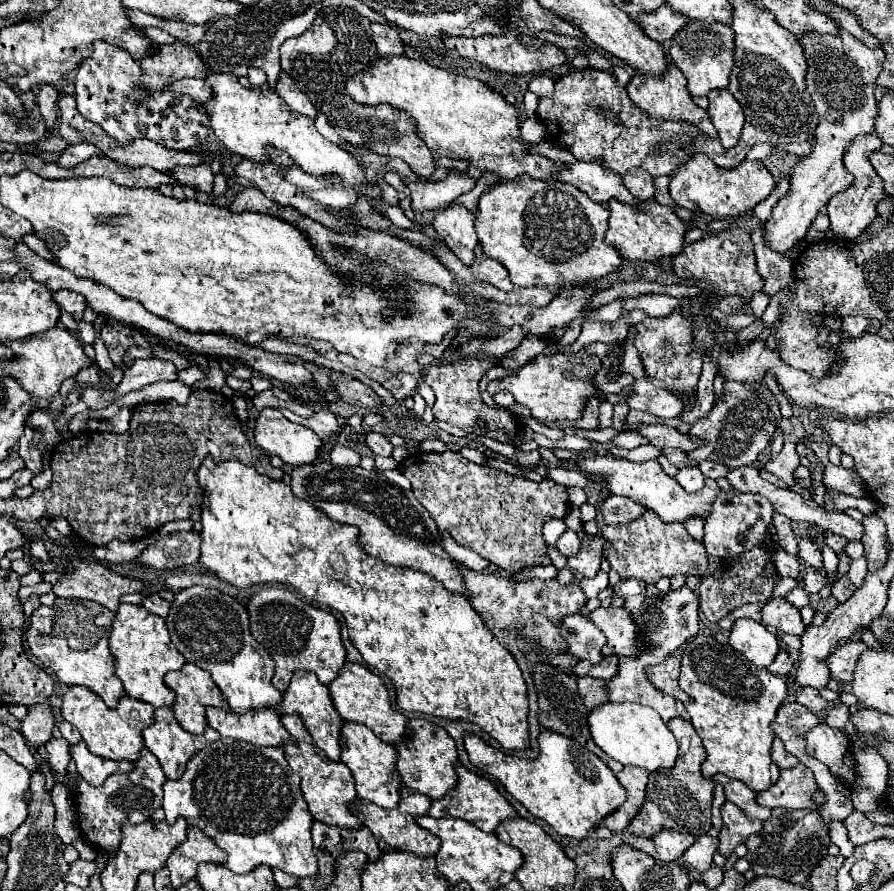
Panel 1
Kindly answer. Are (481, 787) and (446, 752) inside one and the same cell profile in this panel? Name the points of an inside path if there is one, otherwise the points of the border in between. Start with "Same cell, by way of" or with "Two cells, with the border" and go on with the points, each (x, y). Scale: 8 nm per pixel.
Two cells, with the border (432, 801), (440, 800), (447, 792), (457, 787), (458, 774), (456, 767), (459, 763)

